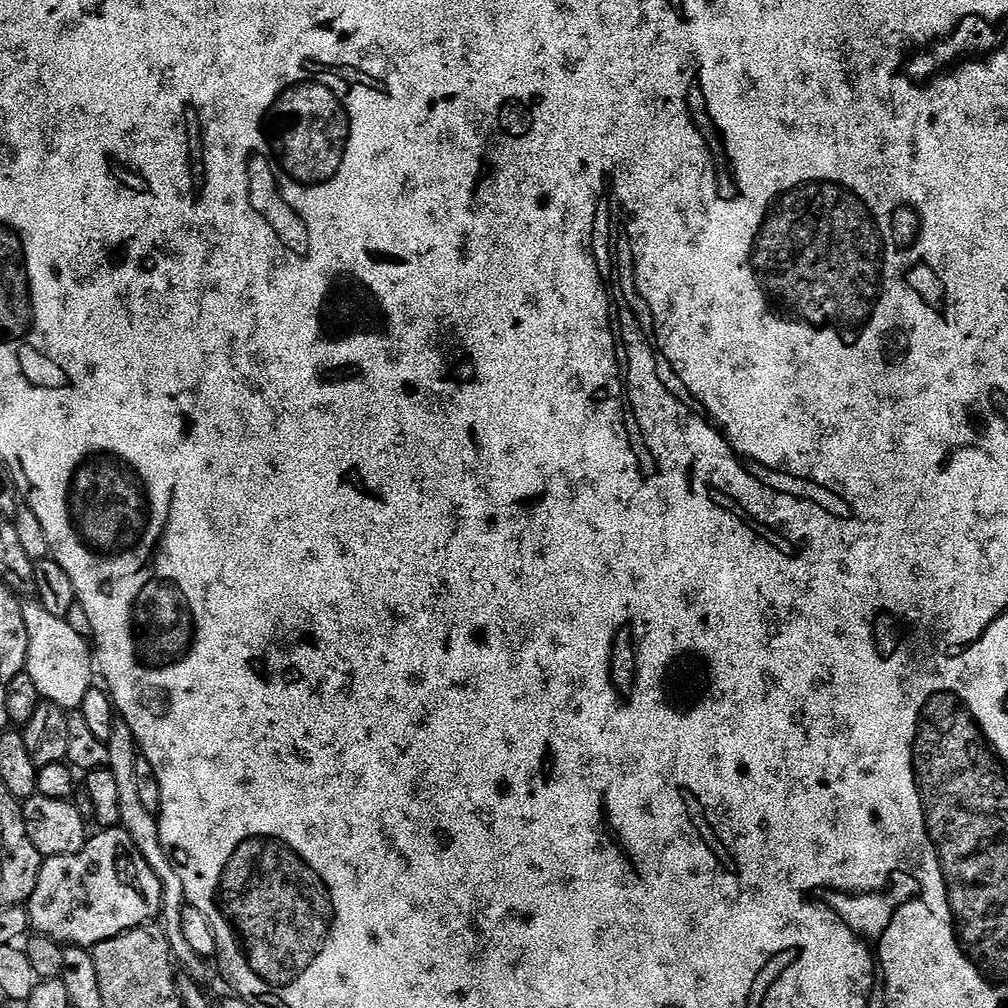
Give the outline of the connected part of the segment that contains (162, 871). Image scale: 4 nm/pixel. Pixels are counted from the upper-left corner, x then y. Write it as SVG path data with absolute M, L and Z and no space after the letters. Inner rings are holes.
M117 719L114 734L110 734L108 739L108 749L110 750L108 767L111 768L115 780L118 782L118 794L120 795L119 827L124 828L126 834L130 834L130 838L134 838L134 846L138 846L142 858L146 858L150 870L154 870L154 874L160 879L161 886L164 887L162 890L162 927L172 947L175 963L181 969L184 967L183 971L193 980L203 981L203 976L208 972L207 966L204 965L207 964L205 957L194 954L194 949L186 943L186 937L182 934L182 910L186 907L182 878L176 876L176 866L168 857L168 852L160 841L160 822L157 813L146 810L146 806L142 806L141 800L138 799L138 782L136 781L138 749L134 734L130 730L130 726L126 726L124 720Z

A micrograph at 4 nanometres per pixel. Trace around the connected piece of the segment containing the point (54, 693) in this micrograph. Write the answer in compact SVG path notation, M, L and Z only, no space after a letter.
M38 602L23 605L26 634L28 635L28 662L26 671L38 686L41 701L56 704L65 710L78 710L82 698L94 687L94 652L89 641L77 634L67 619L50 614Z

